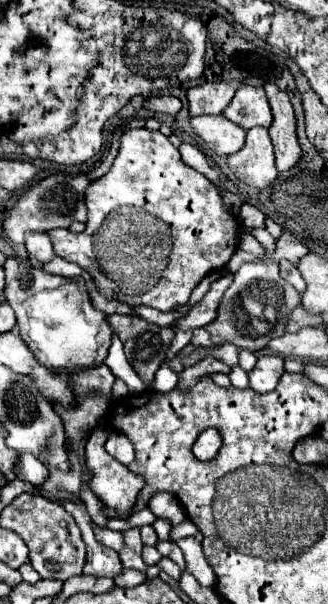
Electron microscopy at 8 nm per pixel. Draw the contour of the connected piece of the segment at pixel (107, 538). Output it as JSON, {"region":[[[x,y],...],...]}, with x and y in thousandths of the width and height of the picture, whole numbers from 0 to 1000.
{"region":[[[280,868],[280,877],[287,877],[287,887],[293,887],[293,894],[305,901],[317,901],[317,904],[354,911],[354,914],[372,911],[378,894],[372,894],[372,884],[366,881],[348,881],[348,877],[329,877],[329,874],[305,874],[293,868]]]}

